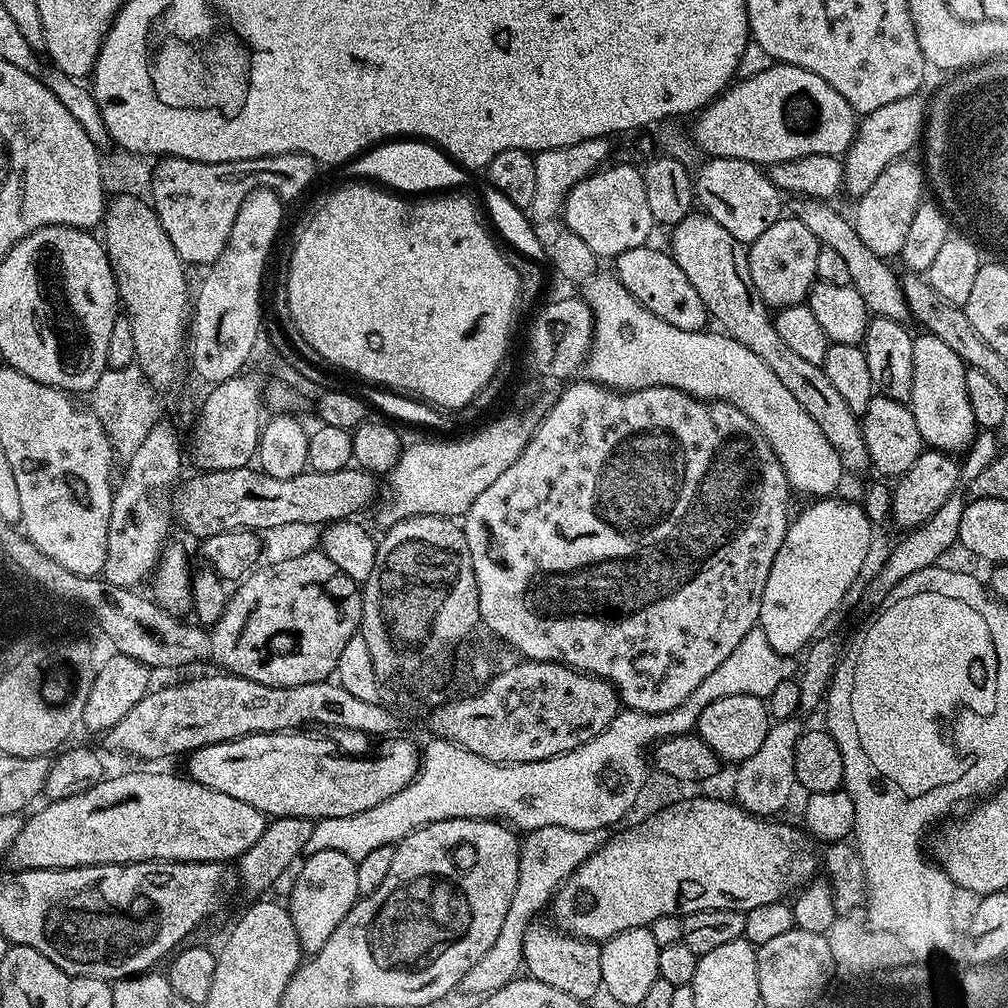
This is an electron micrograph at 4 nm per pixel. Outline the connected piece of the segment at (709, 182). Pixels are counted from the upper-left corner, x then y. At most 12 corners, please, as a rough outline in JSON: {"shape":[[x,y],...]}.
{"shape":[[714,156],[694,176],[703,215],[747,246],[781,219],[759,164]]}

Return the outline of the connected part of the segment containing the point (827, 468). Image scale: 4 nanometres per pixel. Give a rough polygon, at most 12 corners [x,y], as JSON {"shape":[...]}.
{"shape":[[611,271],[582,299],[594,384],[727,400],[793,493],[828,498],[842,462],[774,370],[723,331],[650,314]]}

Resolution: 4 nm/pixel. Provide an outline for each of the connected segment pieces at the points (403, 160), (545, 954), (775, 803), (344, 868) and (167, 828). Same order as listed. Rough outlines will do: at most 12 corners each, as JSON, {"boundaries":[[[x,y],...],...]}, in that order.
{"boundaries":[[[424,133],[356,148],[351,175],[432,194],[470,172]],[[533,922],[527,975],[585,1002],[602,988],[600,944]],[[796,720],[769,725],[736,771],[735,801],[770,818],[796,790]],[[318,850],[286,907],[301,953],[330,942],[361,893],[357,861]],[[124,772],[20,825],[25,868],[239,861],[250,802]]]}

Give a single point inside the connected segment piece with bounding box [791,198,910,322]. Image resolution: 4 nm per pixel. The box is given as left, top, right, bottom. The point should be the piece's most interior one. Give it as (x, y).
(882, 292)

